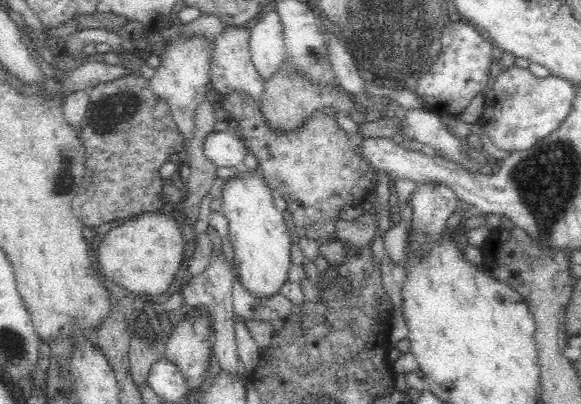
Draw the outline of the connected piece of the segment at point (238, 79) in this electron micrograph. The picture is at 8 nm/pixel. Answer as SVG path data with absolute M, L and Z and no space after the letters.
M239 25L238 27L225 26L216 36L214 53L210 64L210 83L217 97L227 96L233 91L243 91L255 99L262 98L264 91L263 77L255 69L250 53L250 27Z

